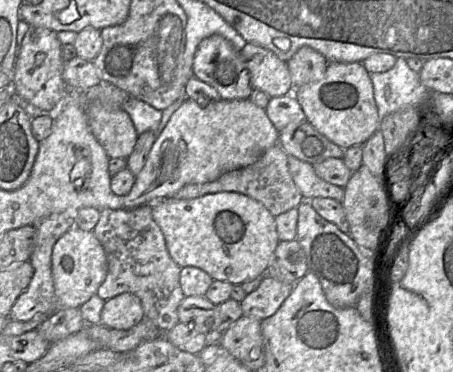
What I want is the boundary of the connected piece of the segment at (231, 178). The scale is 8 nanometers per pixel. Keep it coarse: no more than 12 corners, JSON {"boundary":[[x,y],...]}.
{"boundary":[[280,144],[252,165],[212,182],[186,185],[188,200],[237,192],[274,217],[298,207],[302,194]]}

